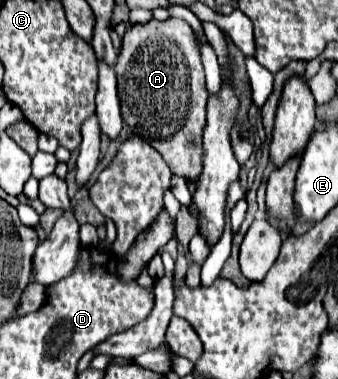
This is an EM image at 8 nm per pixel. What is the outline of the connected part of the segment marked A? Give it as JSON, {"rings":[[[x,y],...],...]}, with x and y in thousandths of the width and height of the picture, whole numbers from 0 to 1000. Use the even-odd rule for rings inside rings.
{"rings":[[[506,47],[488,58],[441,53],[429,63],[393,63],[376,74],[364,95],[364,127],[340,174],[352,206],[352,264],[364,322],[399,359],[417,359],[435,380],[447,380],[500,433],[506,454],[547,470],[547,480],[583,480],[601,443],[601,343],[607,343],[607,296],[618,243],[607,232],[607,195],[595,169],[589,116],[565,69],[547,53]]]}

